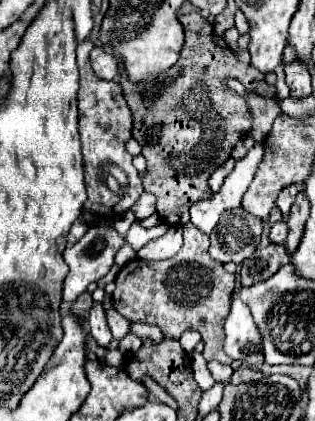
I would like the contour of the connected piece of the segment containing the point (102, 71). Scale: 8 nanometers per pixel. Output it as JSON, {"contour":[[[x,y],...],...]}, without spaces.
{"contour":[[[98,46],[90,54],[90,62],[92,62],[92,70],[96,72],[98,78],[112,80],[118,74],[118,58],[108,54],[108,52],[104,52]]]}

